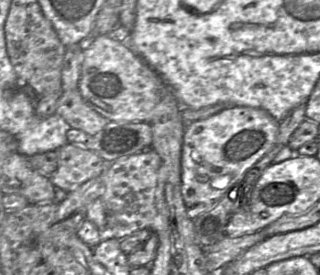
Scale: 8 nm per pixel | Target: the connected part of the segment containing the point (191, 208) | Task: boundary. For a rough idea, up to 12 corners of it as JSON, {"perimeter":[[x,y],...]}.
{"perimeter":[[235,106],[185,126],[190,219],[272,148],[279,123]]}

